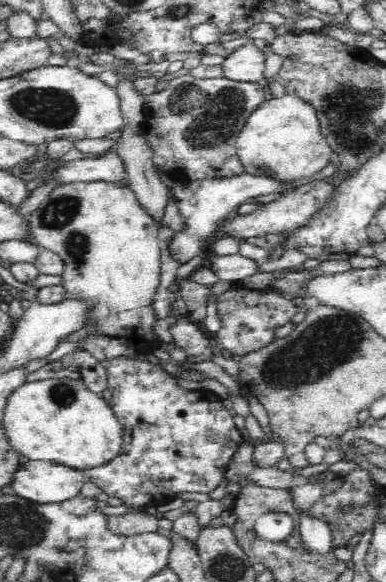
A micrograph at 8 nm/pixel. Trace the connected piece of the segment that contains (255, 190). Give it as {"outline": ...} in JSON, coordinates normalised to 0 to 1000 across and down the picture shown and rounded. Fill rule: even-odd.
{"outline":[[[632,294],[601,302],[567,302],[547,308],[461,311],[443,308],[438,316],[438,342],[461,359],[474,378],[482,378],[490,395],[472,404],[453,404],[440,419],[440,433],[461,450],[487,452],[492,443],[518,445],[523,424],[518,412],[534,405],[554,404],[557,392],[598,368],[609,368],[619,354],[653,349],[663,340],[689,337],[741,337],[772,330],[782,320],[811,313],[793,304],[769,308],[731,308],[712,302],[650,301]]]}

